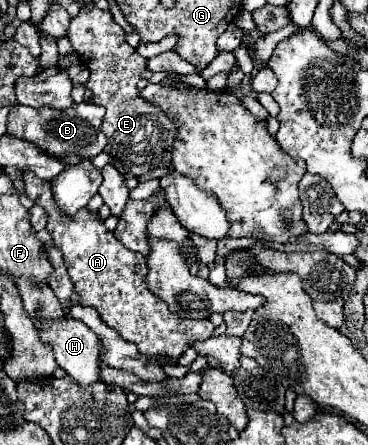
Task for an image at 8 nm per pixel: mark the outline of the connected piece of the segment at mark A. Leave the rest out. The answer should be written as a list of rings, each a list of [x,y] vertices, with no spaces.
[[[24,170],[24,182],[26,196],[48,212],[46,228],[50,228],[54,244],[64,254],[68,276],[74,282],[74,302],[82,306],[94,306],[108,326],[112,326],[124,340],[134,342],[138,350],[150,360],[158,360],[158,356],[180,358],[180,354],[192,342],[212,336],[214,326],[208,318],[180,318],[148,290],[144,282],[148,274],[146,258],[138,252],[126,250],[122,242],[116,240],[114,232],[110,232],[98,218],[98,212],[82,208],[82,212],[78,212],[76,216],[64,216],[52,198],[48,180],[38,178],[30,170]]]

